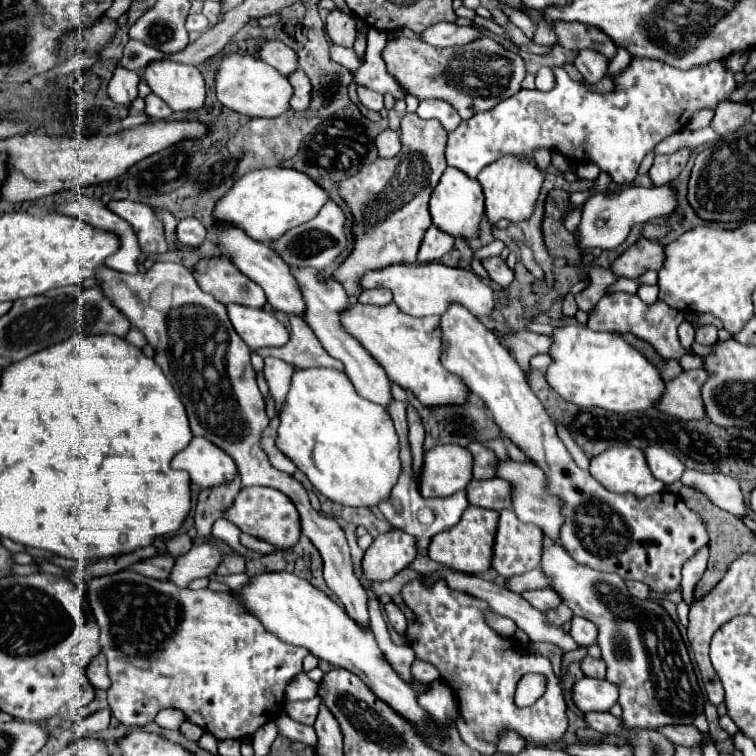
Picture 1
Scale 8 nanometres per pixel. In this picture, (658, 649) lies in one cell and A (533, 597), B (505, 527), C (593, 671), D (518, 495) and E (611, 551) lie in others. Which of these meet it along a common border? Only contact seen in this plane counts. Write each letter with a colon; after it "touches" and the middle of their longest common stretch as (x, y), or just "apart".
A: touches (556, 593)
B: touches (541, 552)
C: touches (606, 667)
D: touches (552, 540)
E: touches (588, 565)

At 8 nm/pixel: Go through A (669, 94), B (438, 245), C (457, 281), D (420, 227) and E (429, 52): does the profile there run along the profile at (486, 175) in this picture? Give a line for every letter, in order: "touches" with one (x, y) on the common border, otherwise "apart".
A: touches (500, 157)
B: apart
C: apart
D: apart
E: apart

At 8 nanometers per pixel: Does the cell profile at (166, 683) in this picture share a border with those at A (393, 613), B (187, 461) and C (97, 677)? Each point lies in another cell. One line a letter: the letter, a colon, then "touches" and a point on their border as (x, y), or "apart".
A: apart
B: apart
C: touches (107, 670)

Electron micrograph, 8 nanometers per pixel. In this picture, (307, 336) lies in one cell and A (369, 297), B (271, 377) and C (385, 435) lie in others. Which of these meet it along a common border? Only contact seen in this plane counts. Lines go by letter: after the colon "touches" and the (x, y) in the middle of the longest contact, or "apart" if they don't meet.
A: apart
B: touches (281, 359)
C: touches (320, 366)

